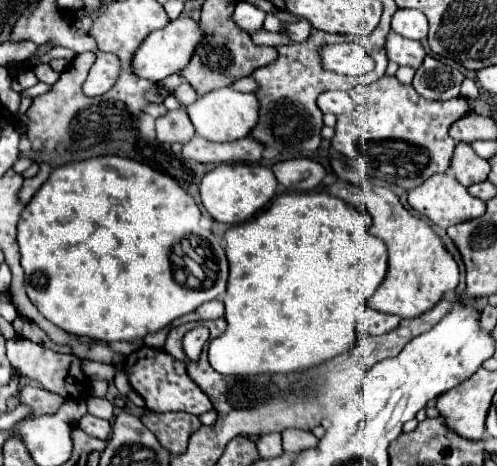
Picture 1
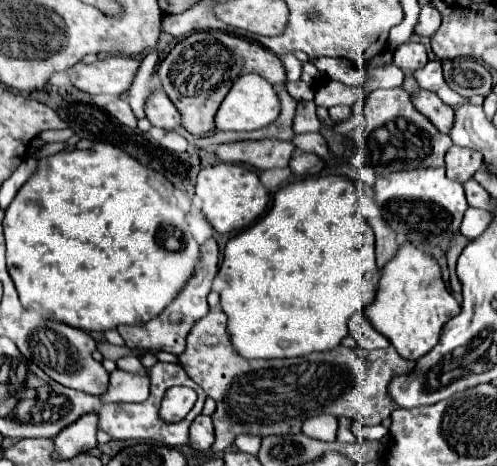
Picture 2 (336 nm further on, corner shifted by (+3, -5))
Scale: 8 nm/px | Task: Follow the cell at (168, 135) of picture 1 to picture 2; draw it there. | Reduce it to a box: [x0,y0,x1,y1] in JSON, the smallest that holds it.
[145,88,181,130]

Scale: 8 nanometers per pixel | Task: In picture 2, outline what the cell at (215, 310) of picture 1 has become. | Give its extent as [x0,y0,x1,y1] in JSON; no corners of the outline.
[119,238,219,354]

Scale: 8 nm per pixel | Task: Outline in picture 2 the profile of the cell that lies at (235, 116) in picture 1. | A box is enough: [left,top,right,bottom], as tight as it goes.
[217,74,281,130]

